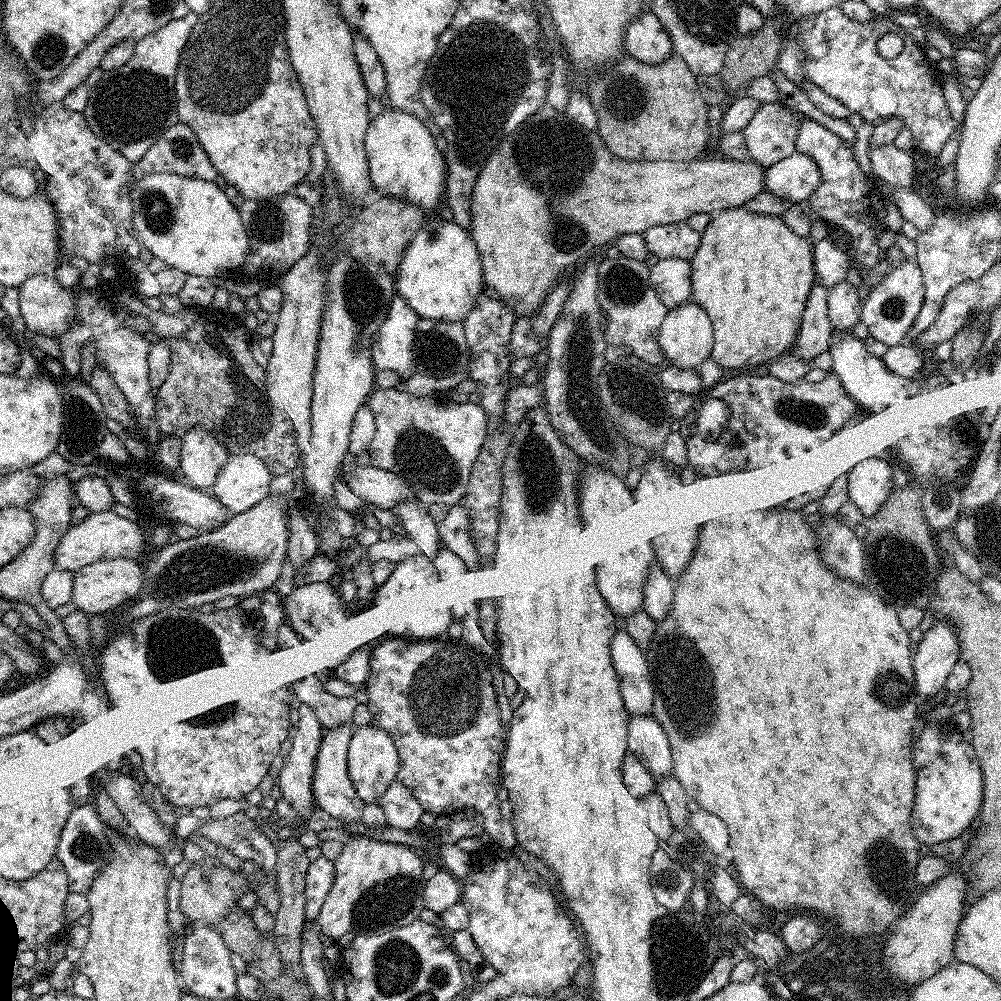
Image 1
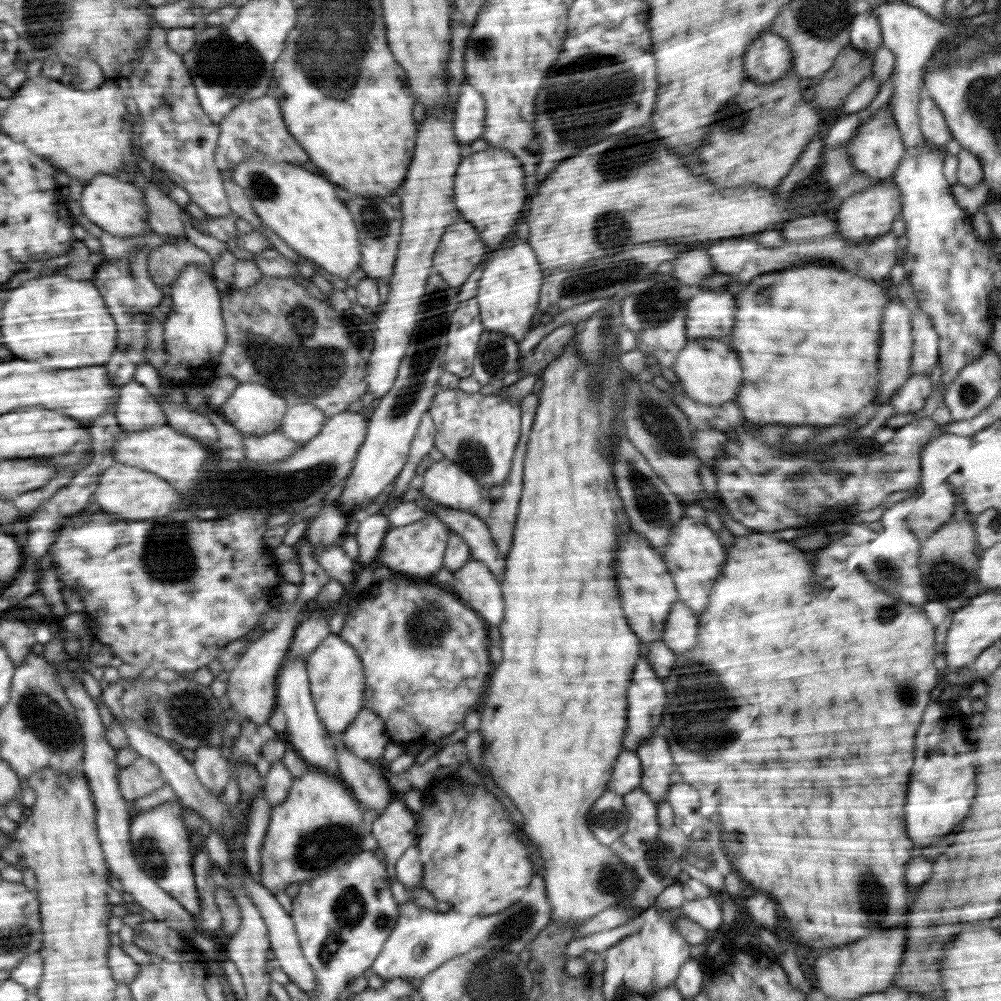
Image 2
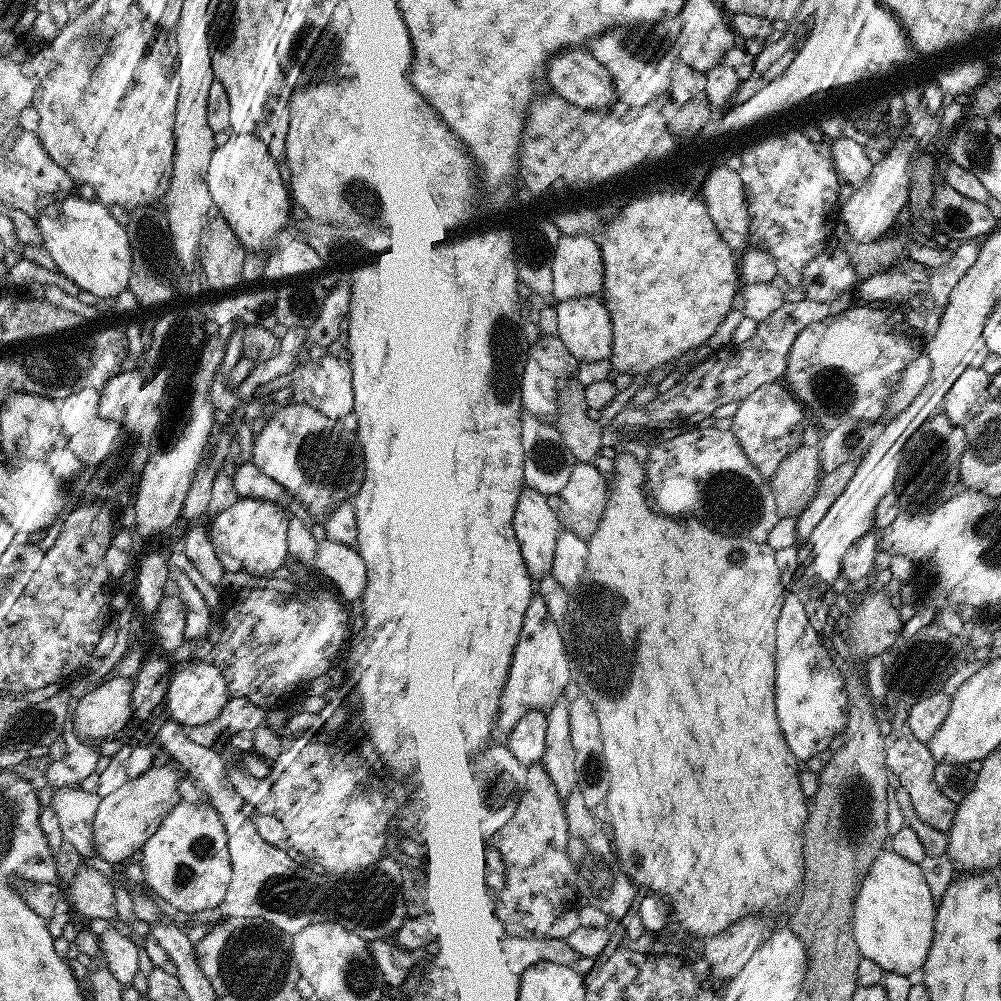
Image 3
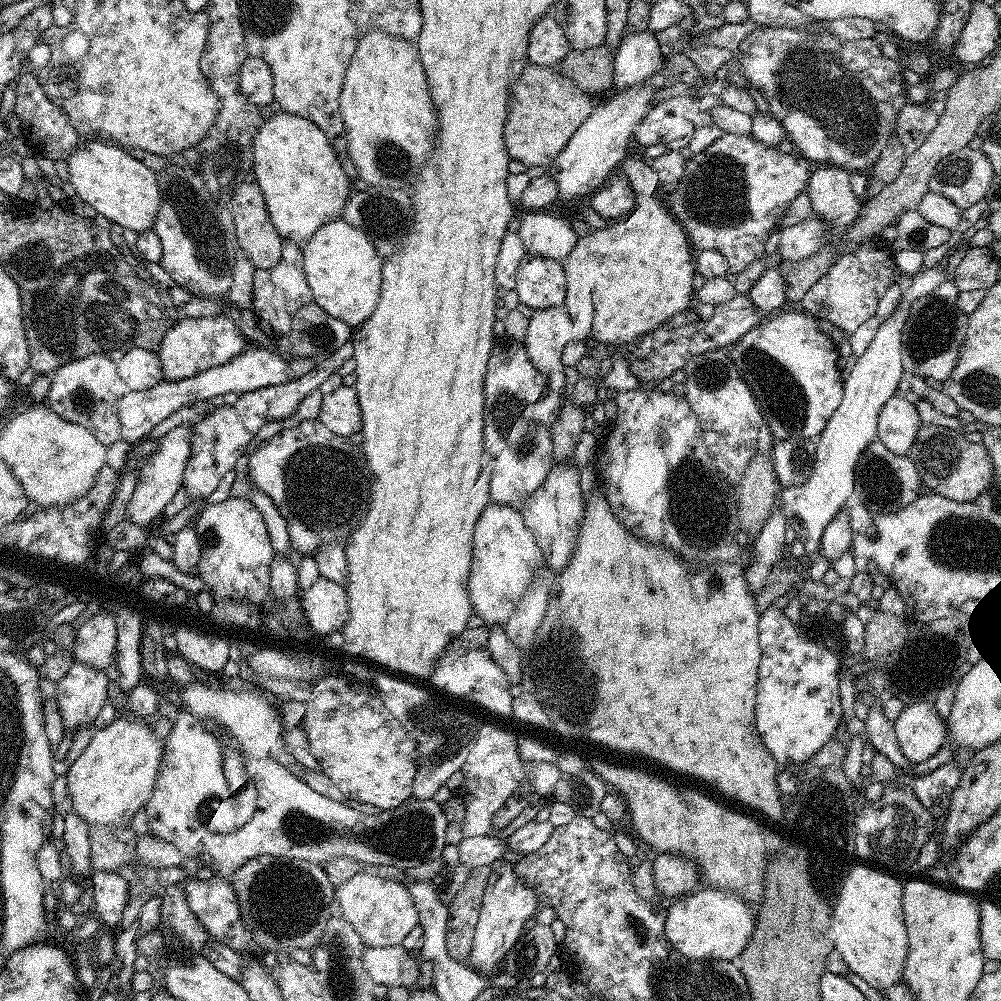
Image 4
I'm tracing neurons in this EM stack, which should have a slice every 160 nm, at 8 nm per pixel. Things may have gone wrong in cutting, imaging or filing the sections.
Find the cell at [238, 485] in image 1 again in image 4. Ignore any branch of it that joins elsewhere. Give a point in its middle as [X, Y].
[141, 370]

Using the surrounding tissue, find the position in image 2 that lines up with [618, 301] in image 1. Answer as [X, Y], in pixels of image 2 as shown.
[641, 309]

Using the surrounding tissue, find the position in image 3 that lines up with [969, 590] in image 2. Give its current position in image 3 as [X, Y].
[814, 505]

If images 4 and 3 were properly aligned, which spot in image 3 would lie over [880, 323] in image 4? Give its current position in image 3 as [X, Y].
[957, 312]

